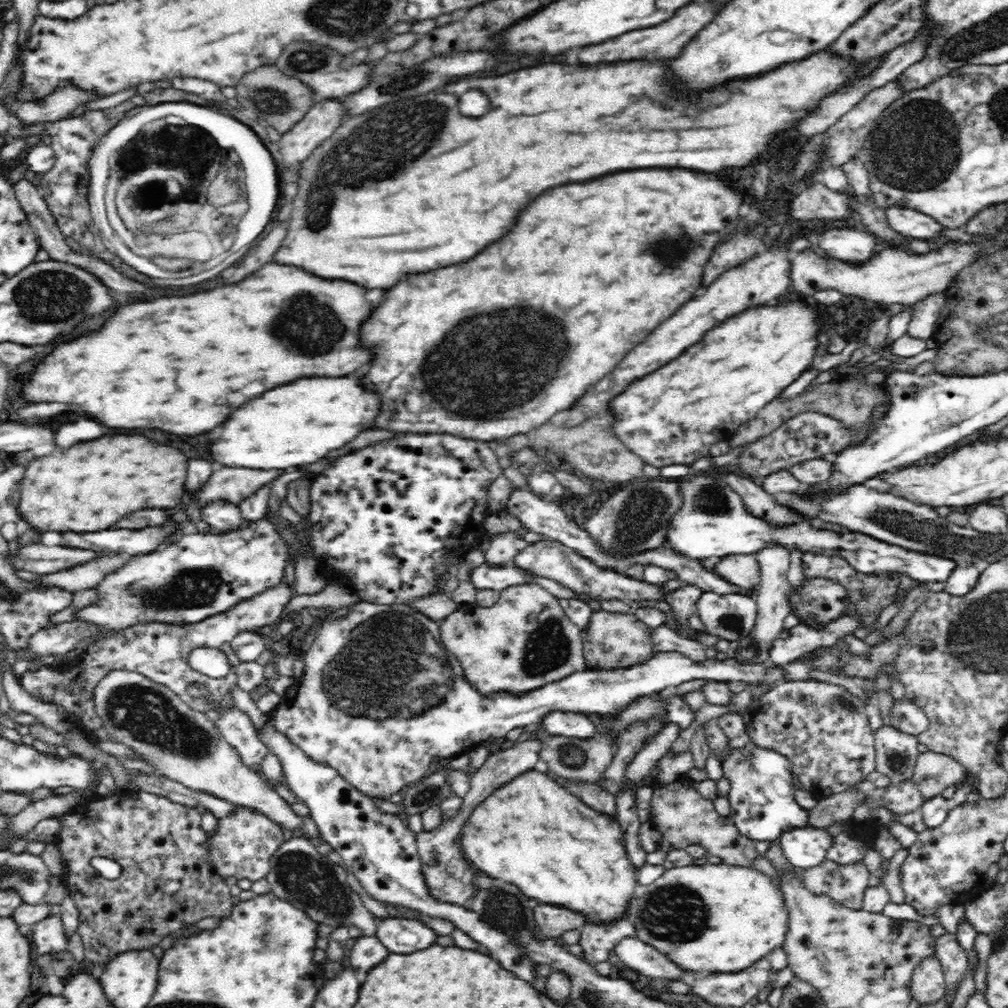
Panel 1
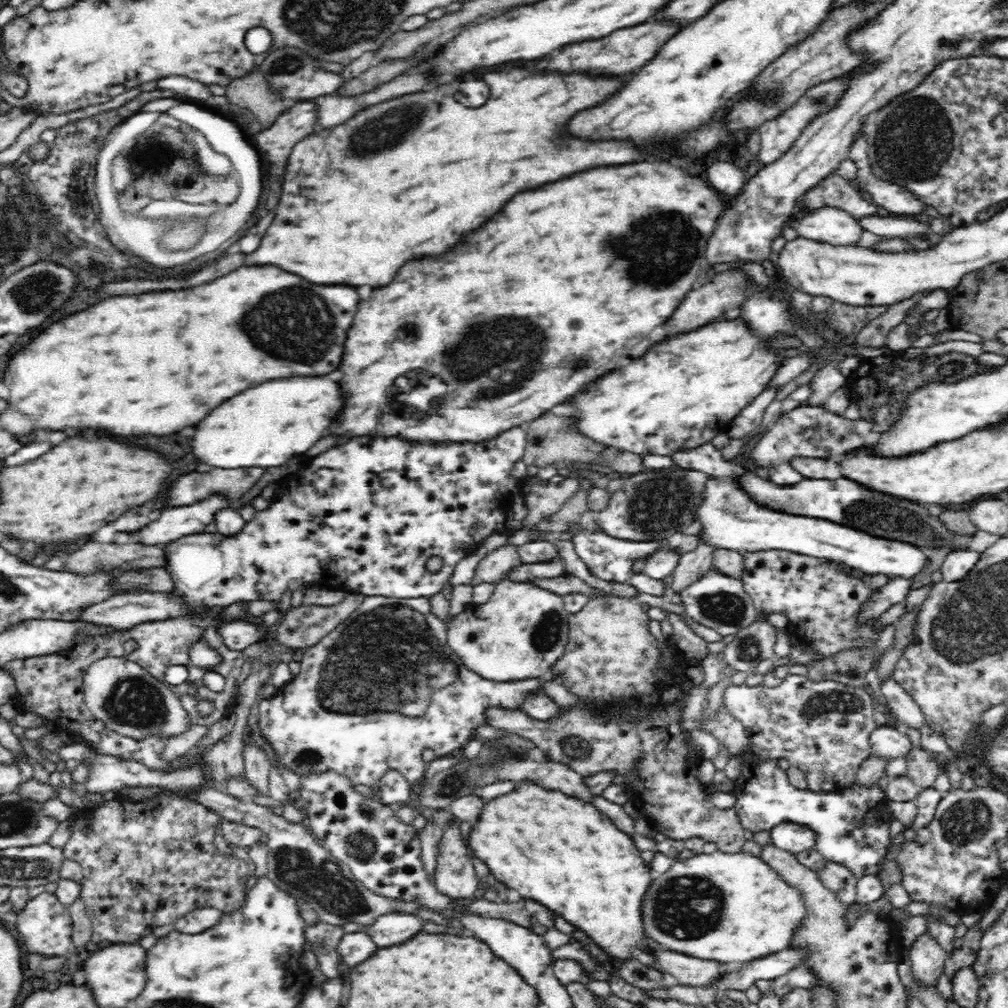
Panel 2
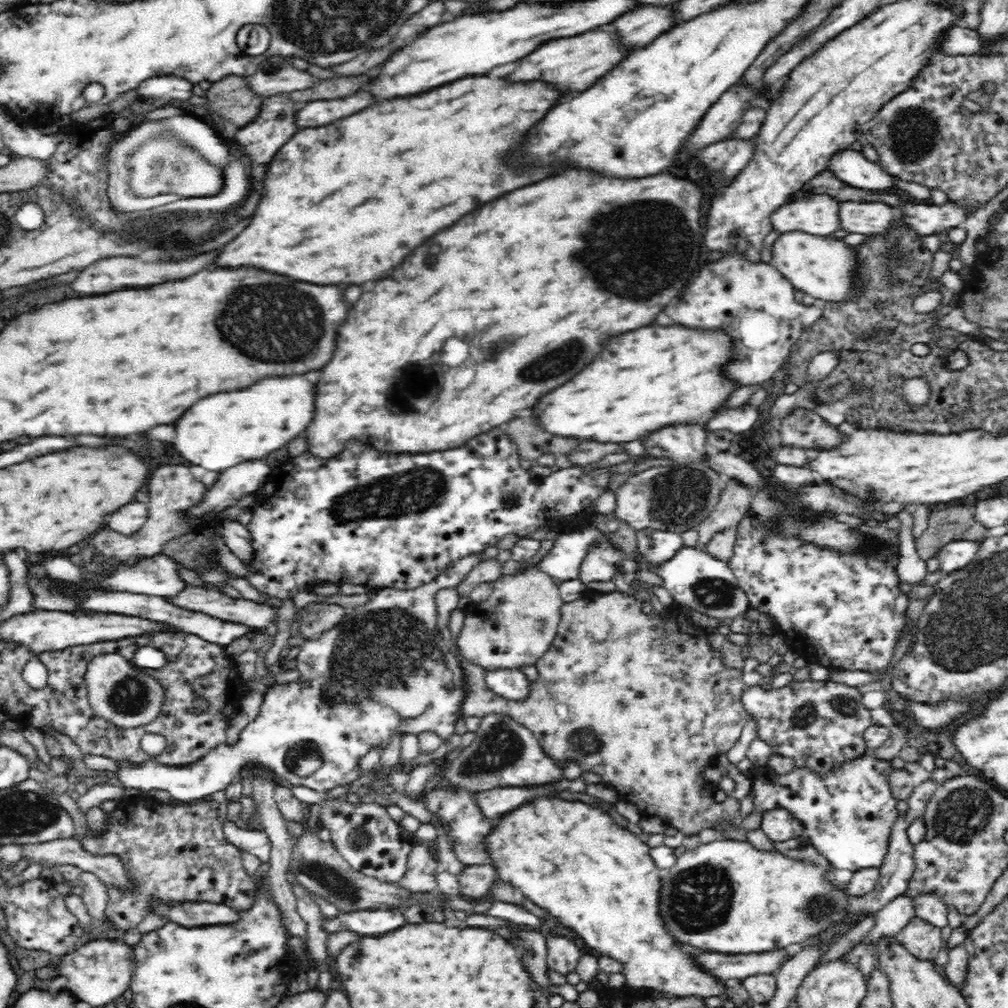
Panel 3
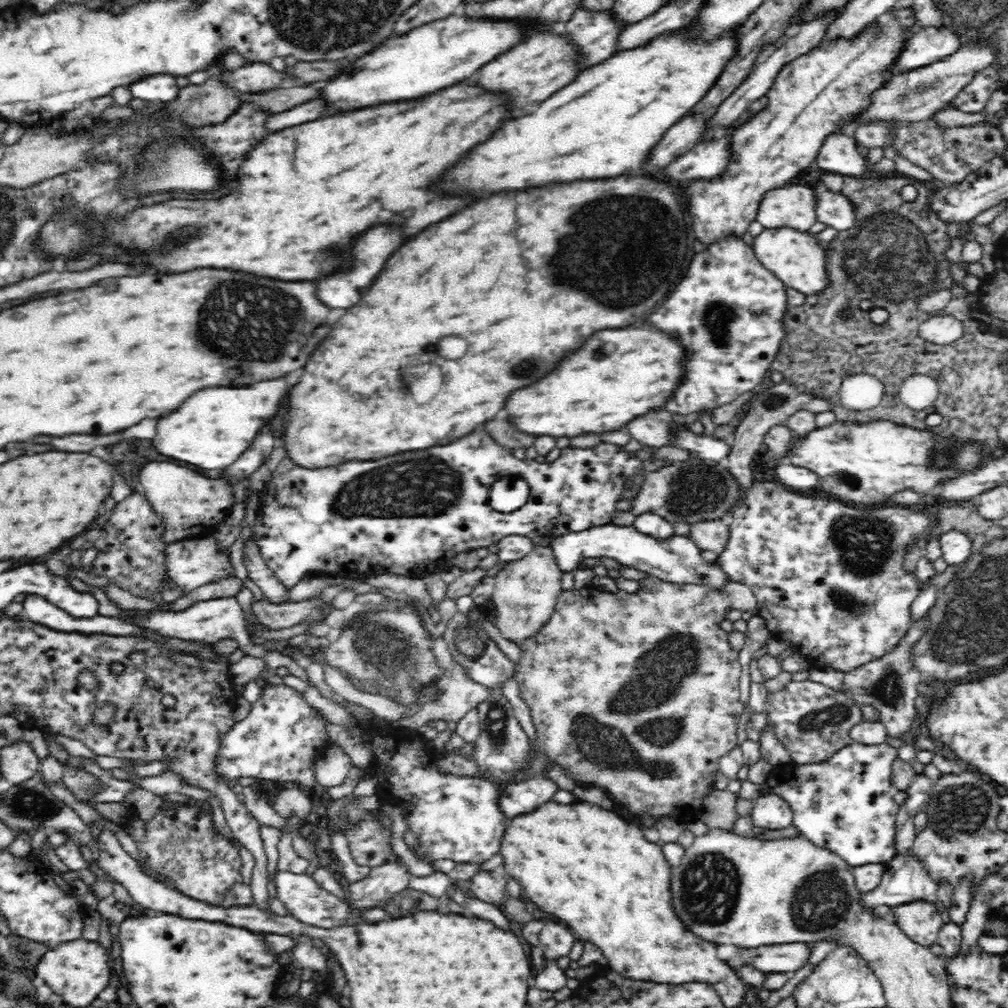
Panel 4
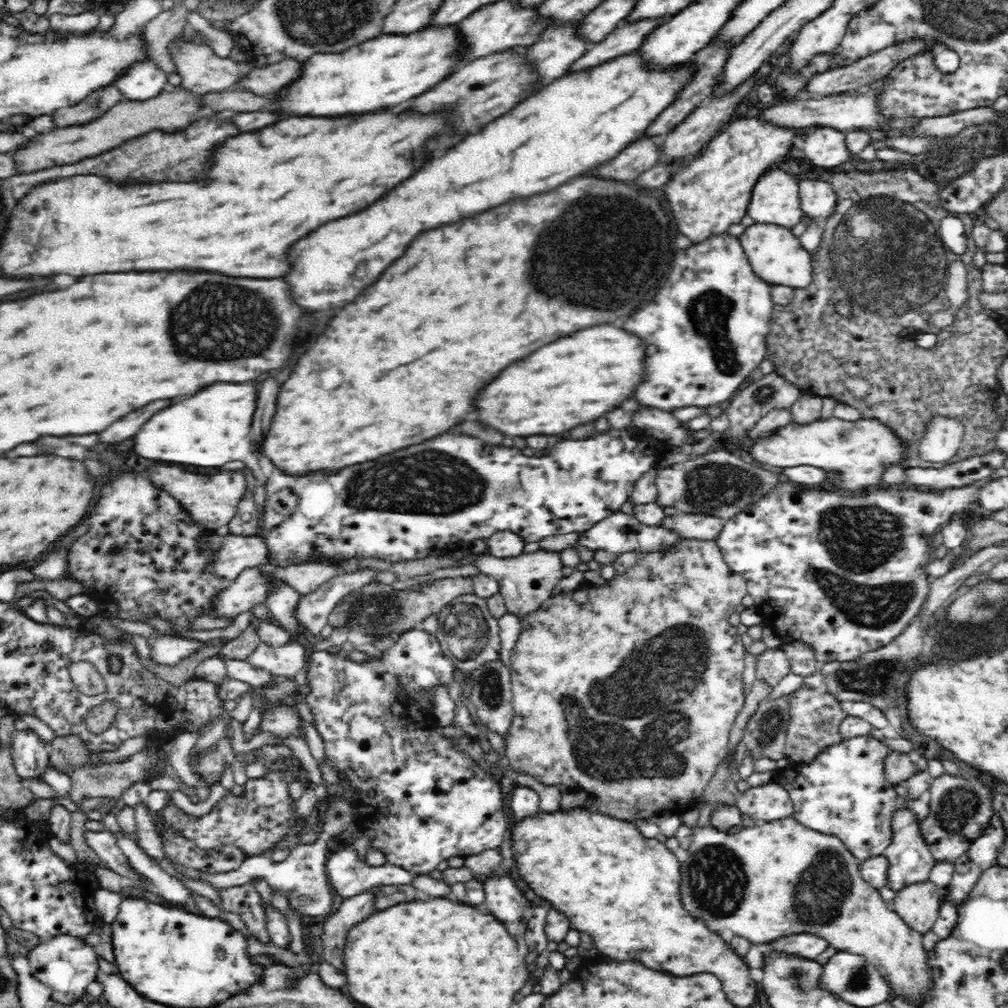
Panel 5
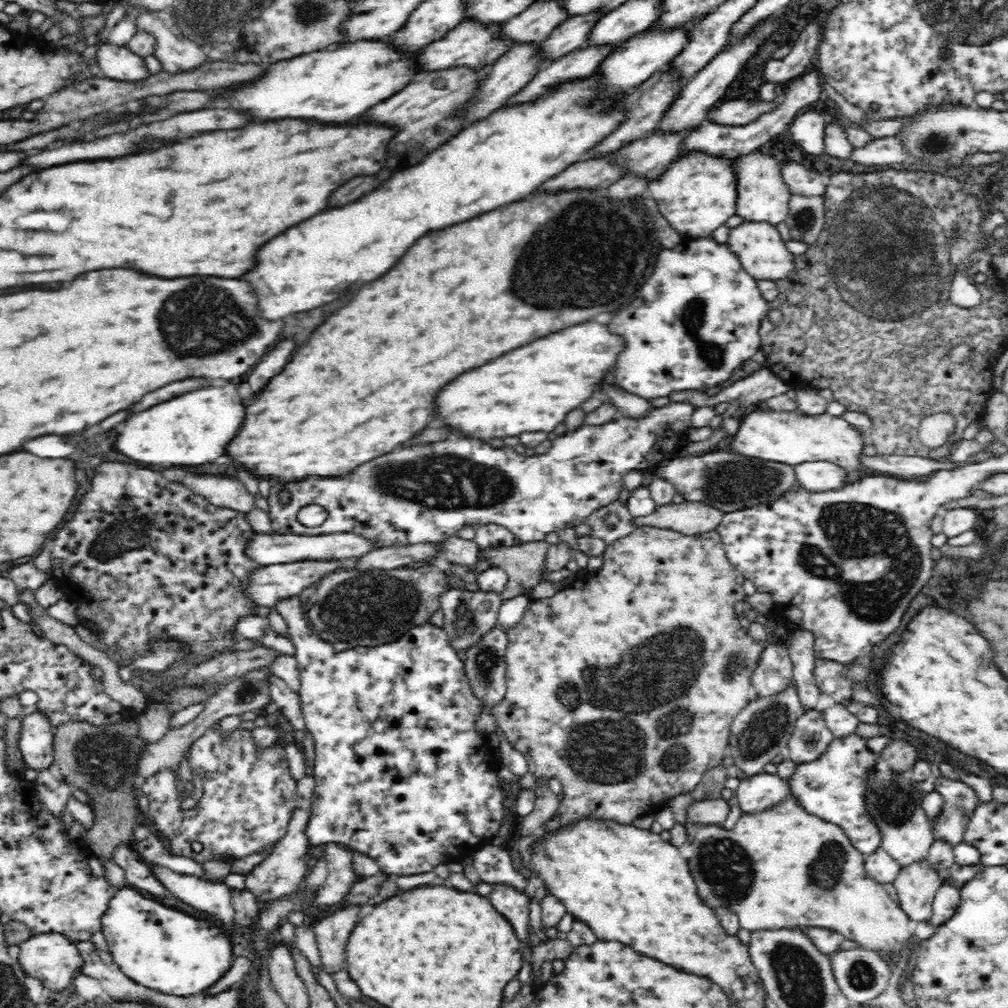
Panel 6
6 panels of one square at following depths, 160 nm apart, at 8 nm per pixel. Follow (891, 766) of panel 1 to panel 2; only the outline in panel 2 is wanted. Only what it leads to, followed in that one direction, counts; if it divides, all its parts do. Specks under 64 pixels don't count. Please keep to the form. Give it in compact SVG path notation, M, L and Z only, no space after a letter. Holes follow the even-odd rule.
M880 725L871 732L869 744L876 756L884 756L889 761L905 758L914 747L902 728L891 728L888 725Z

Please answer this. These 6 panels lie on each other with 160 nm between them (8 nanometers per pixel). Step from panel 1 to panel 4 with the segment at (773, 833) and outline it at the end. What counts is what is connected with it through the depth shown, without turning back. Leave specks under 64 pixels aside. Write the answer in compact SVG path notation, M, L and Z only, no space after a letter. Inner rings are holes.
M848 744L840 748L824 762L800 765L790 761L775 766L762 785L766 794L778 794L789 803L793 812L792 824L801 834L821 847L828 847L840 854L852 867L864 864L890 862L896 853L896 816L899 806L894 800L892 788L892 762L897 758L898 750L884 744Z

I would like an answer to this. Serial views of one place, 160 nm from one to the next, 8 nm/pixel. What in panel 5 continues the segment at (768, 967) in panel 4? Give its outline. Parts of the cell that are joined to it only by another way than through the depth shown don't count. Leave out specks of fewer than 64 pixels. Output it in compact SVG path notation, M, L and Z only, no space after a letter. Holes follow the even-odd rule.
M800 933L773 940L767 944L765 953L770 949L780 949L786 951L786 953L796 953L796 955L804 955L806 958L815 959L824 950L828 950L829 946L828 939L824 939L820 935Z

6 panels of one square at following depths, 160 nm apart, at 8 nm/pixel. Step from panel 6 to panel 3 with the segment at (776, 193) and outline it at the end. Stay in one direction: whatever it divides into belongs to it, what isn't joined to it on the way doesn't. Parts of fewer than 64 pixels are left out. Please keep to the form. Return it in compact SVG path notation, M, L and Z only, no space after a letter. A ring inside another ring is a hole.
M828 194L790 196L769 214L771 227L778 232L800 230L808 234L831 235L840 230L837 201Z

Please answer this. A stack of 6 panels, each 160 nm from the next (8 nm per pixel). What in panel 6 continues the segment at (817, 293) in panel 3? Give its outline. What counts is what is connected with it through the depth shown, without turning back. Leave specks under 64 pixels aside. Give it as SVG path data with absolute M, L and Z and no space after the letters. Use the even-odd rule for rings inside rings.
M742 222L739 226L730 228L728 241L725 244L728 251L738 259L742 269L756 281L786 278L794 268L792 253L786 248L775 225L769 222Z

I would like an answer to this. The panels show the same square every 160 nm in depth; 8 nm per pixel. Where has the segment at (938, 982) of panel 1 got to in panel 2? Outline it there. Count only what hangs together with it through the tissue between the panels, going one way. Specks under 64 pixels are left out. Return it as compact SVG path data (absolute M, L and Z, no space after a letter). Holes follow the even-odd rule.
M928 931L920 934L910 944L908 952L914 979L924 979L924 982L938 981L944 973L947 955L948 951L942 947L942 943L936 941Z

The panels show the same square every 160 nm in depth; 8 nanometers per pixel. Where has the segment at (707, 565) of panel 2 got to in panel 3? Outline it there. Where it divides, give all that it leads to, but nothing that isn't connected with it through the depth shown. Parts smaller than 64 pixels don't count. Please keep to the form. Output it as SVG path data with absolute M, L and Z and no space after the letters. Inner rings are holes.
M728 476L726 488L721 492L716 510L697 527L698 542L696 546L704 549L705 542L718 530L735 527L745 515L754 493L750 485Z

